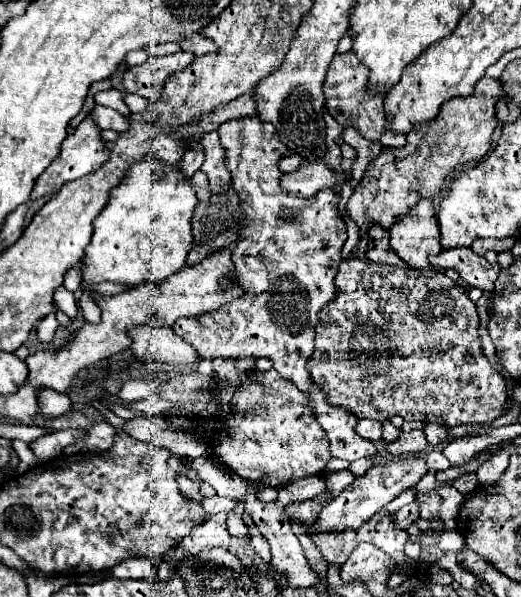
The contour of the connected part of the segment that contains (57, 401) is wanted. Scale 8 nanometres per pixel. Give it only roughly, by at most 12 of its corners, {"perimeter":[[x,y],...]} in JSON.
{"perimeter":[[40,395],[44,415],[60,417],[72,407],[68,395]]}

